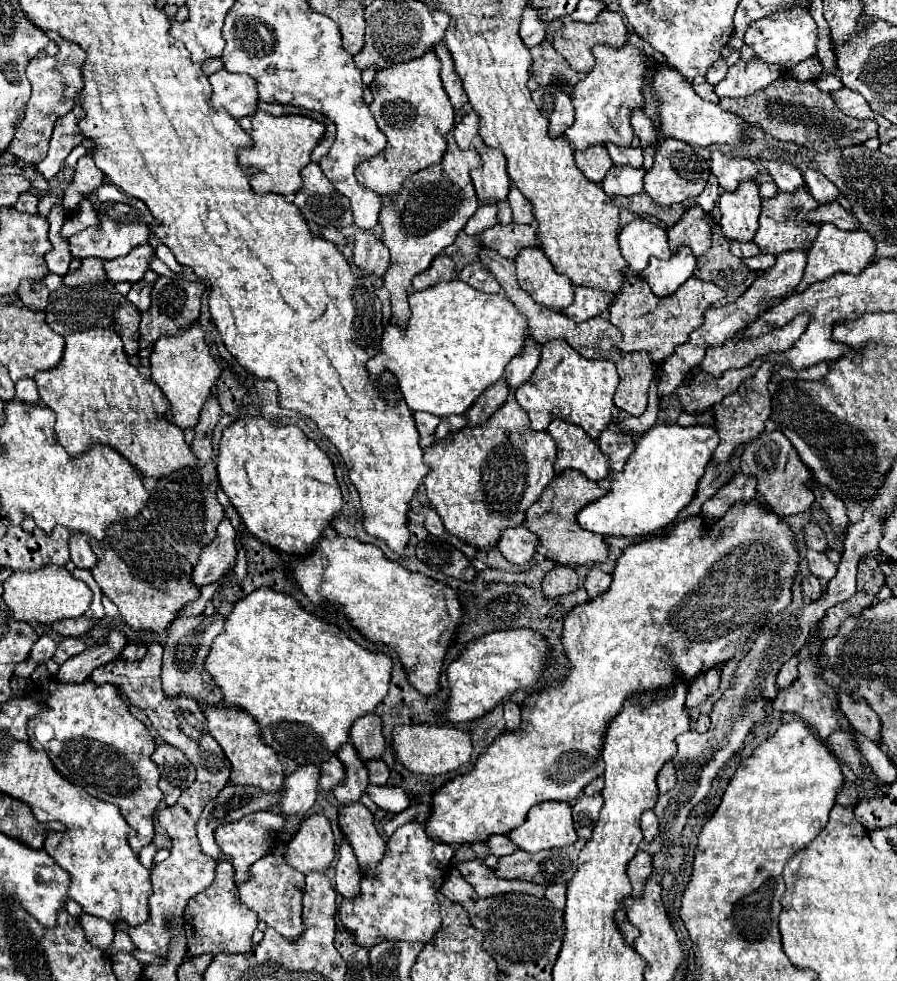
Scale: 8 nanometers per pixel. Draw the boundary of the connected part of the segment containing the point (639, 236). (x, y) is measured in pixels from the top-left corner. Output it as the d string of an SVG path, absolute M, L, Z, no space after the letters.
M643 218L633 220L631 224L623 226L619 236L619 248L623 258L629 264L629 272L639 274L649 266L649 258L663 258L671 256L667 232Z

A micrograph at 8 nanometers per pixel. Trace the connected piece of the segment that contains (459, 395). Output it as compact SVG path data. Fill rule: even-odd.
M461 280L439 282L421 292L411 292L407 300L411 318L405 328L395 326L393 322L385 324L381 350L367 362L369 380L379 386L379 396L389 406L405 400L413 412L429 412L439 418L445 418L449 414L465 414L475 398L479 398L485 388L489 388L503 376L505 366L523 348L523 340L527 338L527 320L523 320L519 310L515 310L515 306L505 296L479 292ZM385 372L391 372L395 378L393 390L391 386L381 384L381 374Z

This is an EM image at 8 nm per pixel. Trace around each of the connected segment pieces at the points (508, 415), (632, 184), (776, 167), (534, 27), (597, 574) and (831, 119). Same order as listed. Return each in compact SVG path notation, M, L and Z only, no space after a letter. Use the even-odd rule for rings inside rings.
M511 396L485 424L477 428L465 426L459 432L453 432L441 442L435 442L423 450L423 460L427 466L431 466L431 472L425 476L427 498L453 536L479 550L495 546L503 528L523 524L527 508L537 502L541 492L555 476L555 452L557 448L551 434L535 432L529 424L527 412L523 412L517 400Z
M613 166L605 180L603 180L603 190L609 196L627 196L635 192L643 192L643 176L645 168L631 168L631 166Z
M759 158L759 162L771 174L773 182L777 184L777 188L783 190L783 192L795 192L799 186L805 184L799 168L795 168L795 166L787 164L787 162L765 160L765 158Z
M527 2L523 14L521 14L521 38L527 48L533 48L545 40L545 24L539 16L539 8L535 8L531 2Z
M597 566L589 568L587 578L585 578L585 590L587 590L589 598L595 598L601 592L605 592L609 588L609 584L611 584L611 576L609 574L605 574L603 570L599 570Z
M783 72L771 86L757 90L745 98L723 98L721 106L727 112L737 114L741 120L759 126L765 134L781 140L795 142L811 150L833 150L863 144L867 138L877 136L877 122L857 120L845 116L829 92L821 92L815 80L799 82L789 72Z

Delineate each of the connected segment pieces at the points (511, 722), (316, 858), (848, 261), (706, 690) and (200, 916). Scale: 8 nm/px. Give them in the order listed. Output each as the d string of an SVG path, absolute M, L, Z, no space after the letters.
M503 700L503 710L505 710L505 722L507 722L507 730L517 730L521 724L519 718L519 704L515 704L513 700Z
M311 814L305 818L285 846L285 858L299 872L309 874L311 870L325 872L335 856L335 836L329 820L323 814Z
M823 224L815 242L811 244L811 250L809 250L809 256L807 256L807 268L805 268L805 274L803 274L799 288L795 292L803 292L811 284L825 280L825 278L833 276L835 272L859 274L873 262L873 256L875 256L875 240L865 230L843 232L833 224Z
M715 666L713 670L701 672L697 678L693 678L689 682L689 692L687 692L687 710L699 706L701 702L707 700L707 696L711 696L717 686L719 686L719 676L721 676L721 668Z
M221 860L215 868L215 880L213 884L197 894L195 898L189 900L187 914L183 914L185 920L185 930L187 930L187 944L189 944L189 954L199 956L199 954L245 954L251 950L251 936L257 928L257 914L249 910L241 900L237 892L237 884L233 880L233 870L231 862Z

